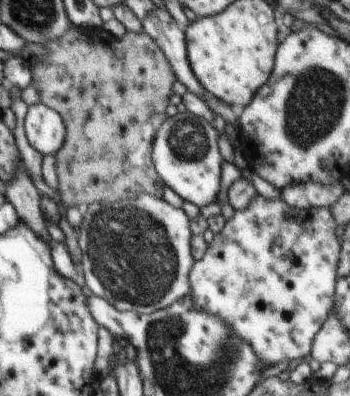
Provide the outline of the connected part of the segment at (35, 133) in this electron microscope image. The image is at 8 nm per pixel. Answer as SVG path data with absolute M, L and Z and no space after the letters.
M41 102L28 107L24 130L30 145L42 156L56 156L60 147L66 143L63 118Z

